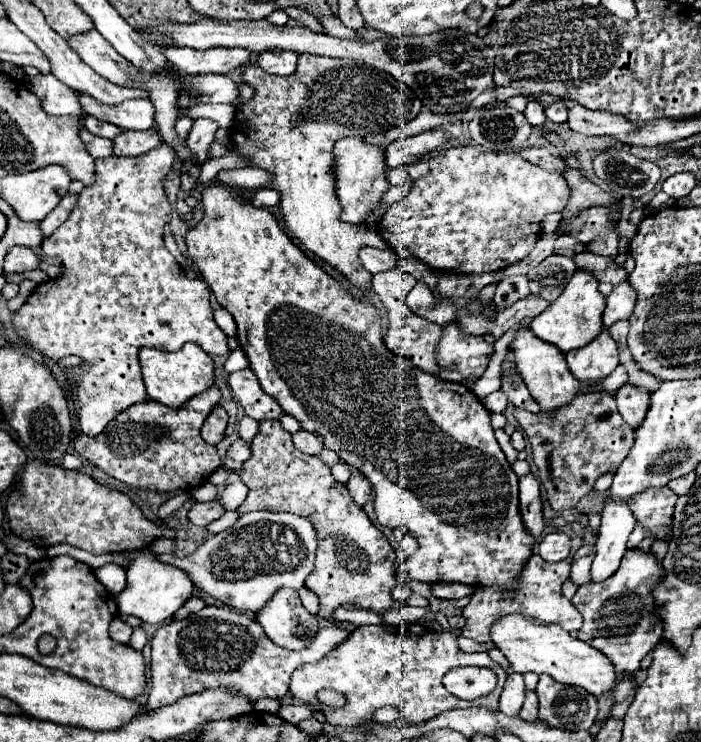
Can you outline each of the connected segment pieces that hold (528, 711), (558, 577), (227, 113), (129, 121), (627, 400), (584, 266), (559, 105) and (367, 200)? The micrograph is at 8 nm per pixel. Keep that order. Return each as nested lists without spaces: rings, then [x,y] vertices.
[[[526,692],[526,702],[518,716],[526,722],[536,722],[536,714],[538,714],[538,698],[534,692]]]
[[[534,554],[524,570],[520,572],[520,582],[516,586],[514,594],[508,594],[508,590],[500,590],[500,586],[482,586],[476,588],[476,592],[470,598],[470,604],[464,608],[466,626],[462,628],[462,634],[466,638],[488,642],[490,640],[490,626],[506,614],[524,614],[530,618],[536,618],[540,622],[552,622],[562,626],[566,632],[578,632],[582,626],[582,616],[576,610],[576,606],[562,596],[562,584],[570,576],[570,564],[566,560],[550,564],[544,562],[538,554]]]
[[[199,104],[189,108],[178,108],[178,112],[184,112],[184,115],[193,119],[210,118],[218,123],[221,128],[232,127],[236,108],[228,104]]]
[[[80,94],[80,106],[84,114],[116,124],[122,130],[148,130],[154,122],[154,106],[150,100],[128,100],[120,106],[104,106],[104,102]]]
[[[626,382],[616,394],[616,402],[618,402],[618,410],[622,414],[622,418],[632,426],[638,428],[648,412],[648,402],[650,402],[650,394],[646,390],[634,388],[630,382]]]
[[[580,252],[574,256],[576,260],[576,266],[580,270],[588,270],[594,274],[594,278],[598,282],[610,282],[610,284],[620,284],[628,278],[626,270],[624,268],[618,268],[616,266],[616,260],[612,258],[604,258],[604,256],[596,256],[592,252]]]
[[[556,102],[556,104],[548,106],[548,108],[544,110],[544,114],[546,114],[546,118],[548,118],[550,122],[554,122],[554,124],[564,124],[566,118],[568,118],[568,110],[566,110],[566,104],[564,104],[564,102]]]
[[[350,136],[342,138],[334,144],[334,156],[336,156],[336,196],[342,204],[342,222],[358,224],[364,222],[366,216],[378,206],[382,194],[390,188],[384,172],[384,152],[380,146],[370,146],[368,142]]]

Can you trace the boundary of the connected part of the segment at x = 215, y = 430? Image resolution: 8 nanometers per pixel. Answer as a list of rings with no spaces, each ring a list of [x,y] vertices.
[[[214,406],[210,416],[206,418],[204,426],[202,426],[202,438],[208,444],[218,444],[224,438],[224,430],[228,424],[228,414],[222,406]]]

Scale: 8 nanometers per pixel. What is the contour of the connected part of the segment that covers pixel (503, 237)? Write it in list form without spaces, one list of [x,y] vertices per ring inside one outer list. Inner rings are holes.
[[[466,144],[446,146],[430,156],[430,172],[414,182],[414,188],[382,216],[378,234],[388,246],[406,248],[416,260],[426,264],[430,270],[452,272],[452,274],[482,274],[498,272],[520,260],[532,250],[536,240],[542,236],[542,222],[552,212],[564,212],[570,186],[560,172],[548,172],[520,154],[494,154],[480,152]]]

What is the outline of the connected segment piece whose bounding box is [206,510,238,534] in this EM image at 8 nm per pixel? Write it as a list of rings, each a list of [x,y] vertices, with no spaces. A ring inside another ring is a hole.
[[[236,510],[226,511],[222,517],[210,523],[206,528],[210,533],[218,534],[224,530],[228,530],[228,528],[232,528],[236,520],[238,520],[238,513]]]

